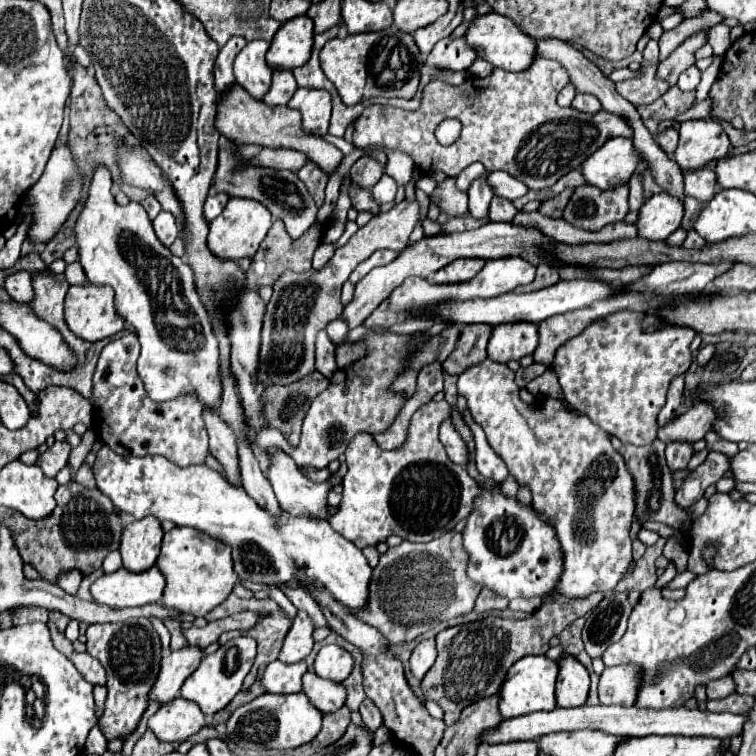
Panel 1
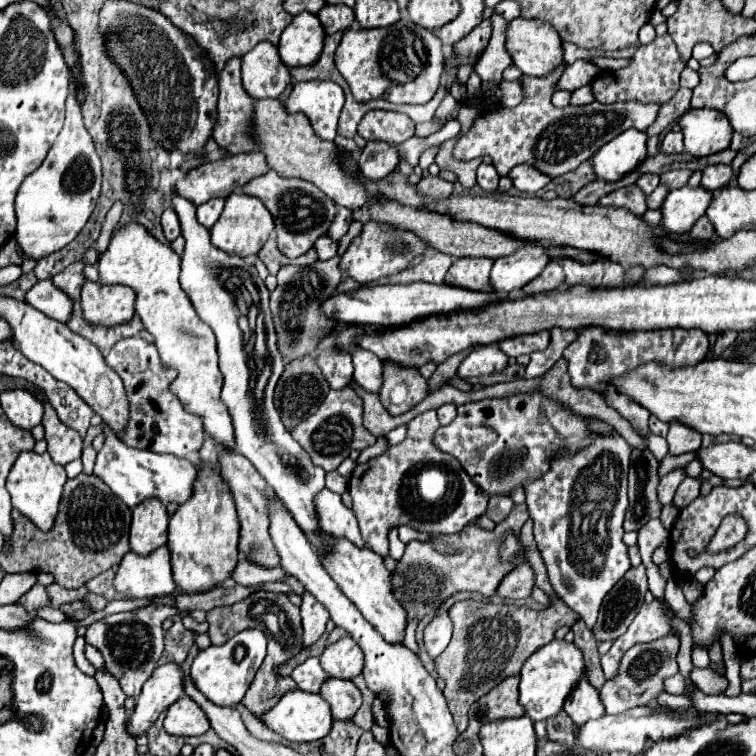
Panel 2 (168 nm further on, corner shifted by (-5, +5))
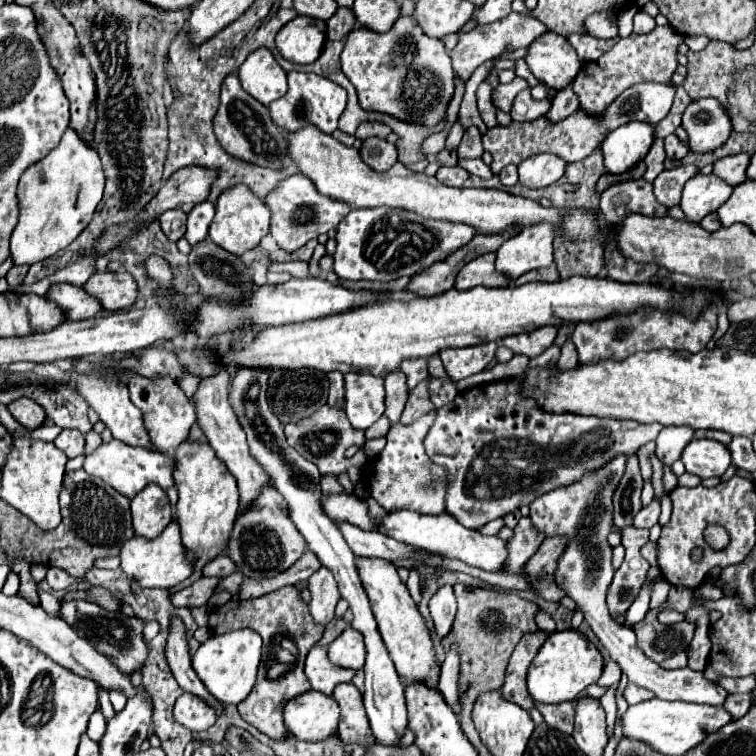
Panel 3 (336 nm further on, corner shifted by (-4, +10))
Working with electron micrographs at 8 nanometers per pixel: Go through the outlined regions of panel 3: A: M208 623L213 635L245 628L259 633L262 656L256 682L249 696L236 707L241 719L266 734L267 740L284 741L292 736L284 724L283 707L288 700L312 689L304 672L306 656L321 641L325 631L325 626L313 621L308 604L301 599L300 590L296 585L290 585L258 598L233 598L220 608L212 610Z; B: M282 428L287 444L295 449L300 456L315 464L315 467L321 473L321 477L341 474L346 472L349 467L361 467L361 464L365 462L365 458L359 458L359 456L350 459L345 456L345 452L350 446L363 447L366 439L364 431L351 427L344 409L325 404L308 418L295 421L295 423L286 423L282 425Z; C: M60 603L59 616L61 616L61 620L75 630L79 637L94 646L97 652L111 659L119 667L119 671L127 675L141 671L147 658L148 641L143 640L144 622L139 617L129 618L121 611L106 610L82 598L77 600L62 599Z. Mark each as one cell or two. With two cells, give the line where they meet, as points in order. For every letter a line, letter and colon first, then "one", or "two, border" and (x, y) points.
A: one
B: one
C: one

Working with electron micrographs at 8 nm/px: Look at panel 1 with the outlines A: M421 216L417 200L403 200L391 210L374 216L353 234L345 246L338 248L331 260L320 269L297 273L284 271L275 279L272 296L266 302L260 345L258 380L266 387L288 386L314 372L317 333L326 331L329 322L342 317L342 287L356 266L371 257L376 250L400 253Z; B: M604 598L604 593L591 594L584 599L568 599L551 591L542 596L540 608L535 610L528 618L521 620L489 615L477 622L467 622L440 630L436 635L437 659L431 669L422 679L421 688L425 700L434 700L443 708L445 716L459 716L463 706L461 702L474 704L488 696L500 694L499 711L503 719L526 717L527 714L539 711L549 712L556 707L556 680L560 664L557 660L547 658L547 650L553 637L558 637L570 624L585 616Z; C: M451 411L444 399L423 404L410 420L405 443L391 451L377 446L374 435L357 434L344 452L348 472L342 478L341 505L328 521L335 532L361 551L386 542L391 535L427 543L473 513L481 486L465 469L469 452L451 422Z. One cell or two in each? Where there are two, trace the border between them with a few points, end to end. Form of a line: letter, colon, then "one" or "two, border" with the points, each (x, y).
A: one
B: two, border (543, 655), (529, 654), (521, 657), (506, 673), (499, 692)
C: two, border (449, 418), (447, 417), (439, 425), (438, 439), (448, 457), (455, 463), (465, 467)

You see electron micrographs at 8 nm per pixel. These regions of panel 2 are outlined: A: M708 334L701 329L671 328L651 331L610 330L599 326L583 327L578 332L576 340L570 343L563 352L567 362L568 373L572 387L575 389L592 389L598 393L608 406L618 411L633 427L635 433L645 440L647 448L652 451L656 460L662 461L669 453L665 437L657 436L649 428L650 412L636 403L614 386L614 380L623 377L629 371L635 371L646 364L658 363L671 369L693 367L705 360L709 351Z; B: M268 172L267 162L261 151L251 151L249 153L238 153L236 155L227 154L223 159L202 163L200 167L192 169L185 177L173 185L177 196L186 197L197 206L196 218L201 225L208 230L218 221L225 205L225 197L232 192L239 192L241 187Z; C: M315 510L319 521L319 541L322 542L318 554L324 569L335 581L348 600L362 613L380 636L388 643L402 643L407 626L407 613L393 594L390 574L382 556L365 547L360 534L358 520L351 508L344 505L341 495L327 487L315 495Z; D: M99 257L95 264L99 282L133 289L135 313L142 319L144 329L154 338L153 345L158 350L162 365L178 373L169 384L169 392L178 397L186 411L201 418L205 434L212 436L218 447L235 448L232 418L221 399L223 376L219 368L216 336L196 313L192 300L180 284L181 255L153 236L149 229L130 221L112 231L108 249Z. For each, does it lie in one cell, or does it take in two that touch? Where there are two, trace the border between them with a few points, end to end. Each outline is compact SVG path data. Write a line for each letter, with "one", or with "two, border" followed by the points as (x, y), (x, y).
A: one
B: two, border (224, 198), (215, 197), (197, 206)
C: two, border (320, 530), (329, 532), (336, 537), (348, 538), (354, 544), (365, 547)
D: one

